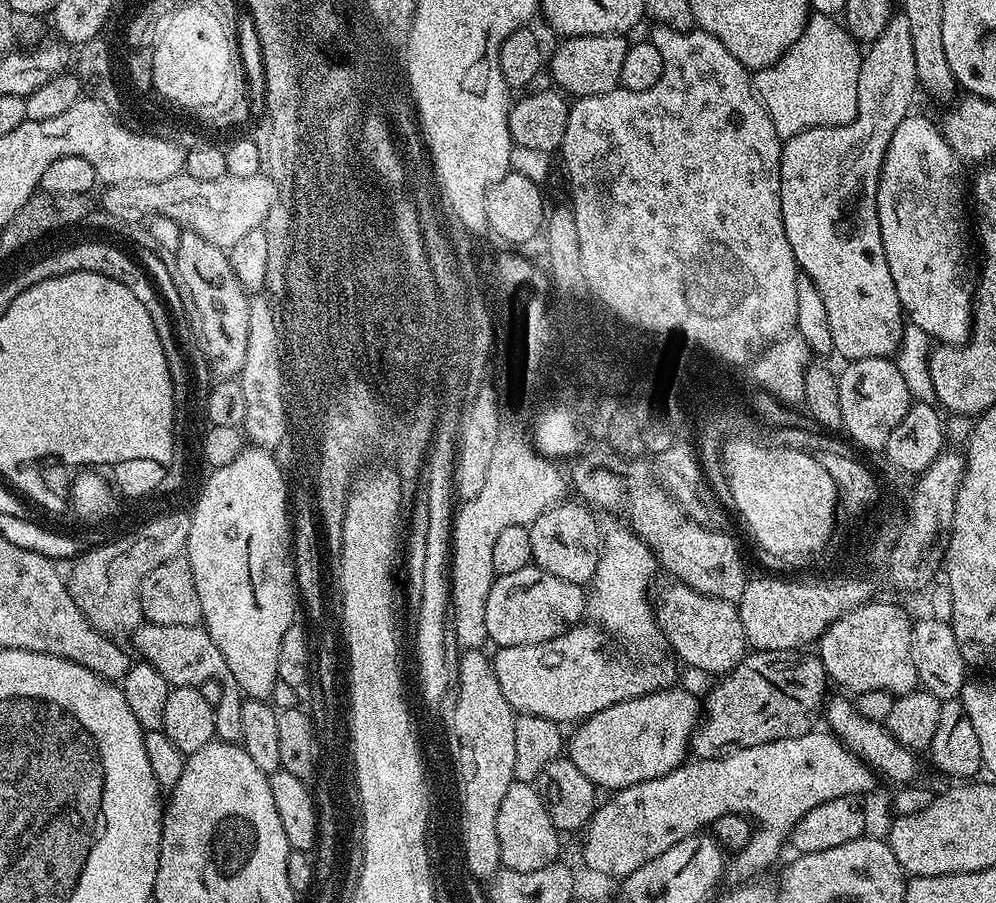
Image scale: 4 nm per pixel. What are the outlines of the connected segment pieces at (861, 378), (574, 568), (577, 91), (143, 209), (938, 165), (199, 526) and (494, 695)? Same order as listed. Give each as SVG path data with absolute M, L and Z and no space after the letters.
M887 356L853 360L843 366L845 367L844 372L839 373L840 389L838 390L838 398L842 398L843 431L848 432L849 438L858 447L865 448L865 453L883 453L886 442L890 438L890 430L894 430L894 426L898 426L898 422L902 422L902 418L906 418L906 410L914 403L906 388L906 379L903 378L897 361Z
M583 502L564 503L553 504L527 525L532 564L546 570L546 574L554 574L554 578L562 578L562 582L574 582L584 586L598 570L602 551L602 527L592 517L593 509L589 505Z
M627 35L569 36L559 41L556 53L550 56L550 75L553 85L569 97L606 94L620 87L622 61L630 43Z
M181 174L162 182L107 185L98 204L104 207L106 215L128 224L136 224L139 220L144 222L154 216L172 218L184 230L202 234L202 238L214 242L214 246L229 250L250 230L265 223L270 214L271 191L275 189L274 182L260 175L250 178L226 175L214 182L202 182L199 178Z
M910 114L894 130L894 136L890 138L890 146L886 150L886 158L882 162L880 181L878 182L878 194L876 205L878 206L878 222L882 230L882 246L886 250L886 262L890 266L890 278L894 278L894 290L898 290L900 307L904 309L904 315L914 326L920 326L933 341L941 345L965 344L968 335L972 332L972 301L974 299L974 272L968 269L968 232L970 236L970 216L964 213L964 176L960 173L962 167L956 151L946 142L943 131L936 128L924 116Z
M255 446L244 451L226 466L215 469L204 484L196 509L191 509L190 534L186 558L194 570L194 586L198 586L198 602L202 602L202 626L214 638L214 646L222 650L234 682L249 700L268 700L278 674L278 650L282 650L282 634L297 623L298 587L293 564L293 537L290 535L290 484L269 449Z
M484 650L459 653L456 705L452 708L452 721L446 724L452 743L450 756L459 765L456 776L466 783L465 864L480 882L487 881L502 867L498 846L498 806L502 806L502 797L506 790L510 790L513 781L514 722L517 718L510 702L506 702L506 694L502 694L498 686L489 653L486 653Z

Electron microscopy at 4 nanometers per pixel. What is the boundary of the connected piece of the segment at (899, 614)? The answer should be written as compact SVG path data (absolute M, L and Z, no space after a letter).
M869 602L858 610L850 610L850 614L831 624L820 635L818 655L828 671L829 681L849 688L849 693L886 690L895 697L905 696L918 688L914 658L910 654L914 620L896 604L876 603Z

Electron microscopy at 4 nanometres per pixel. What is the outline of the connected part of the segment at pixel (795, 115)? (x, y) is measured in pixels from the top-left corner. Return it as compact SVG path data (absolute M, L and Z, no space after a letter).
M812 12L802 38L798 38L798 42L794 42L794 46L790 46L790 50L786 50L786 54L778 58L778 62L755 69L754 72L756 94L763 102L764 109L770 114L774 130L782 138L787 138L796 136L808 128L842 126L855 118L858 110L858 70L861 55L861 45L852 39L847 28L836 16Z

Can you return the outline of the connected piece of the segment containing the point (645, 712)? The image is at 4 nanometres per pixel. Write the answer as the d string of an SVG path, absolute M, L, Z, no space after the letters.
M669 686L618 702L577 723L566 740L566 755L597 789L619 790L662 778L685 763L702 719L702 700L684 688Z

